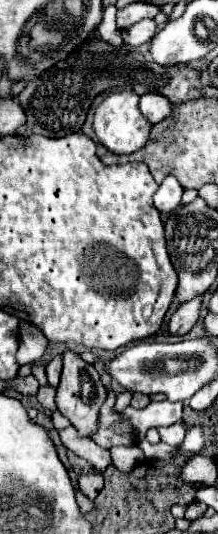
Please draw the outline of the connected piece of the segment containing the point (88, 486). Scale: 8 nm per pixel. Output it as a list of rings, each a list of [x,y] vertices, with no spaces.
[[[81,474],[79,476],[79,490],[89,496],[91,500],[95,500],[97,492],[103,488],[103,476],[101,474]]]

